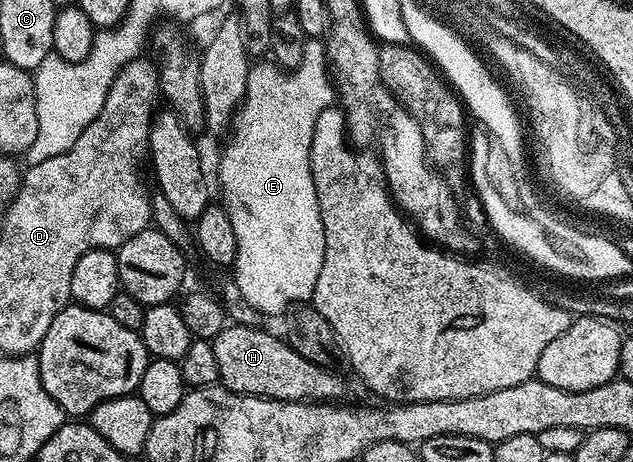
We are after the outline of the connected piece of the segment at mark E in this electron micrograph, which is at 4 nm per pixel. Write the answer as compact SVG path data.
M307 40L301 64L295 70L281 70L268 63L249 70L244 101L230 128L232 140L220 155L222 206L228 211L236 238L234 280L243 302L261 311L264 317L287 312L293 305L311 300L318 269L322 269L324 230L314 177L310 173L310 141L314 137L318 113L334 103L334 83L326 66L326 47L321 40Z

